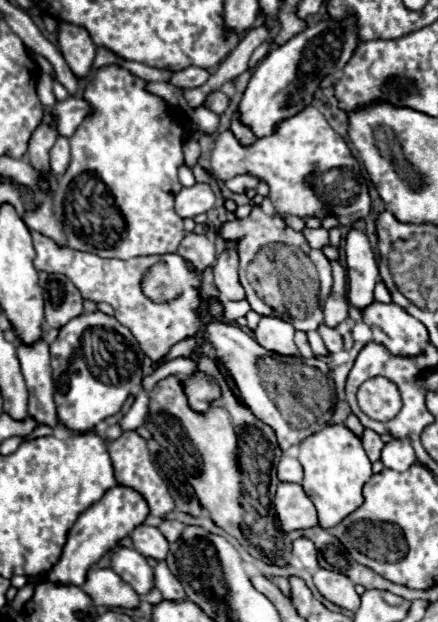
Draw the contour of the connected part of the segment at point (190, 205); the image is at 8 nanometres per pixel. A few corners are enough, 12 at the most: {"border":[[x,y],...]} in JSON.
{"border":[[196,182],[176,194],[176,212],[194,218],[214,206],[208,184]]}

